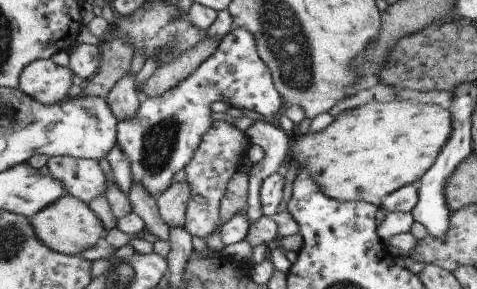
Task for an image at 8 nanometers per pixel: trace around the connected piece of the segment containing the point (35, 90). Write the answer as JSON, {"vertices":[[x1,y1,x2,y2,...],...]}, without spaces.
{"vertices":[[42,59,27,66,22,73,19,89,27,97,44,106,59,105,67,100,73,86,74,71,68,66,57,66,53,60]]}

